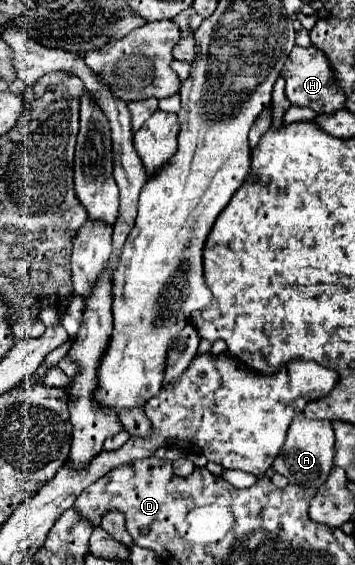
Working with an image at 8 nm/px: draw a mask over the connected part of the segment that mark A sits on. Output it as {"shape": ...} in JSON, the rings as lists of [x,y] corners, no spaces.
{"shape":[[[297,414],[289,426],[287,440],[283,444],[283,450],[273,462],[275,472],[287,476],[289,484],[297,484],[303,488],[319,488],[327,478],[333,464],[335,456],[335,434],[333,426],[327,420],[309,420],[303,418],[303,414]]]}

